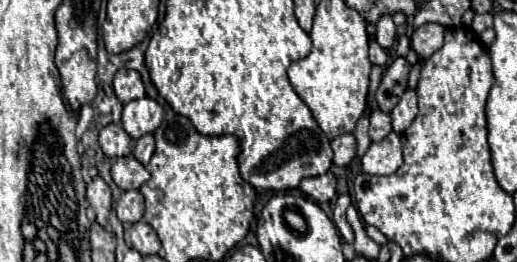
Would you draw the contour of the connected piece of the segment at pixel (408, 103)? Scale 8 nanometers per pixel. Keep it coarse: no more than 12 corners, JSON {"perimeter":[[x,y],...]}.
{"perimeter":[[414,91],[392,109],[392,127],[402,133],[418,113]]}

